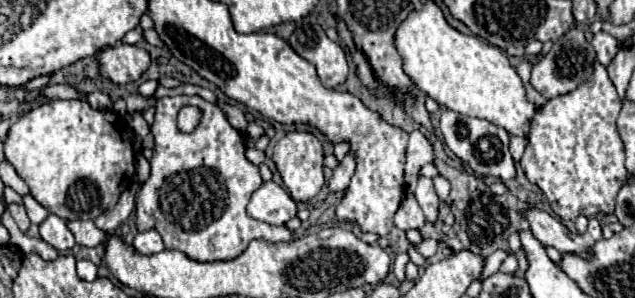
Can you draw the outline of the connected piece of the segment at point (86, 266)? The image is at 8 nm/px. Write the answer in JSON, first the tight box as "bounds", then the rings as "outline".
{"bounds":[78,261,98,281],"outline":[[[78,261],[78,277],[84,281],[94,281],[98,277],[96,265],[92,261]]]}

